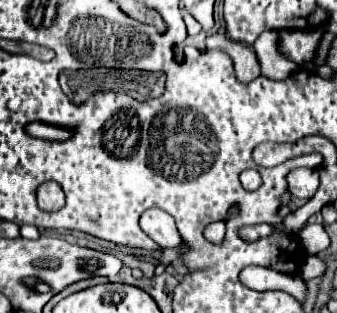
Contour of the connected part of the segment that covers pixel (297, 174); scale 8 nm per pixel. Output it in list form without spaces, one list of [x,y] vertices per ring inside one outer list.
[[[296,168],[286,178],[292,196],[304,199],[312,197],[320,184],[318,169]]]

